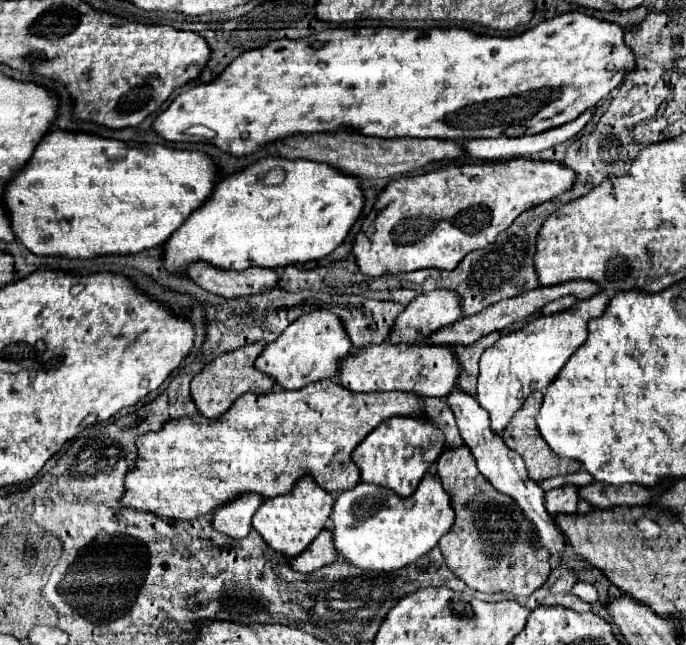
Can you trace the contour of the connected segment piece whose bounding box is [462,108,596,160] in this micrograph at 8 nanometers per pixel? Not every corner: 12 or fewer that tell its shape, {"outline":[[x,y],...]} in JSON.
{"outline":[[596,108],[532,138],[464,142],[466,156],[502,160],[564,144],[580,134]]}

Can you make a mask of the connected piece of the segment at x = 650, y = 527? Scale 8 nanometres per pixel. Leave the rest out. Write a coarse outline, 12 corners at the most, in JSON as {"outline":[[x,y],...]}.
{"outline":[[648,517],[636,521],[647,538],[660,535],[659,524]]}

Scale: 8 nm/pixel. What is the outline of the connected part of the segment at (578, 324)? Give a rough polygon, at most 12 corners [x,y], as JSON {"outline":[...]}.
{"outline":[[610,298],[508,332],[480,358],[476,400],[502,434],[546,390]]}

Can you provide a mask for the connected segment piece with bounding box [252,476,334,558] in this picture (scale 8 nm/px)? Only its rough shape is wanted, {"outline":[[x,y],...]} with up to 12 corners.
{"outline":[[310,476],[262,502],[254,530],[294,558],[326,528],[332,496]]}

